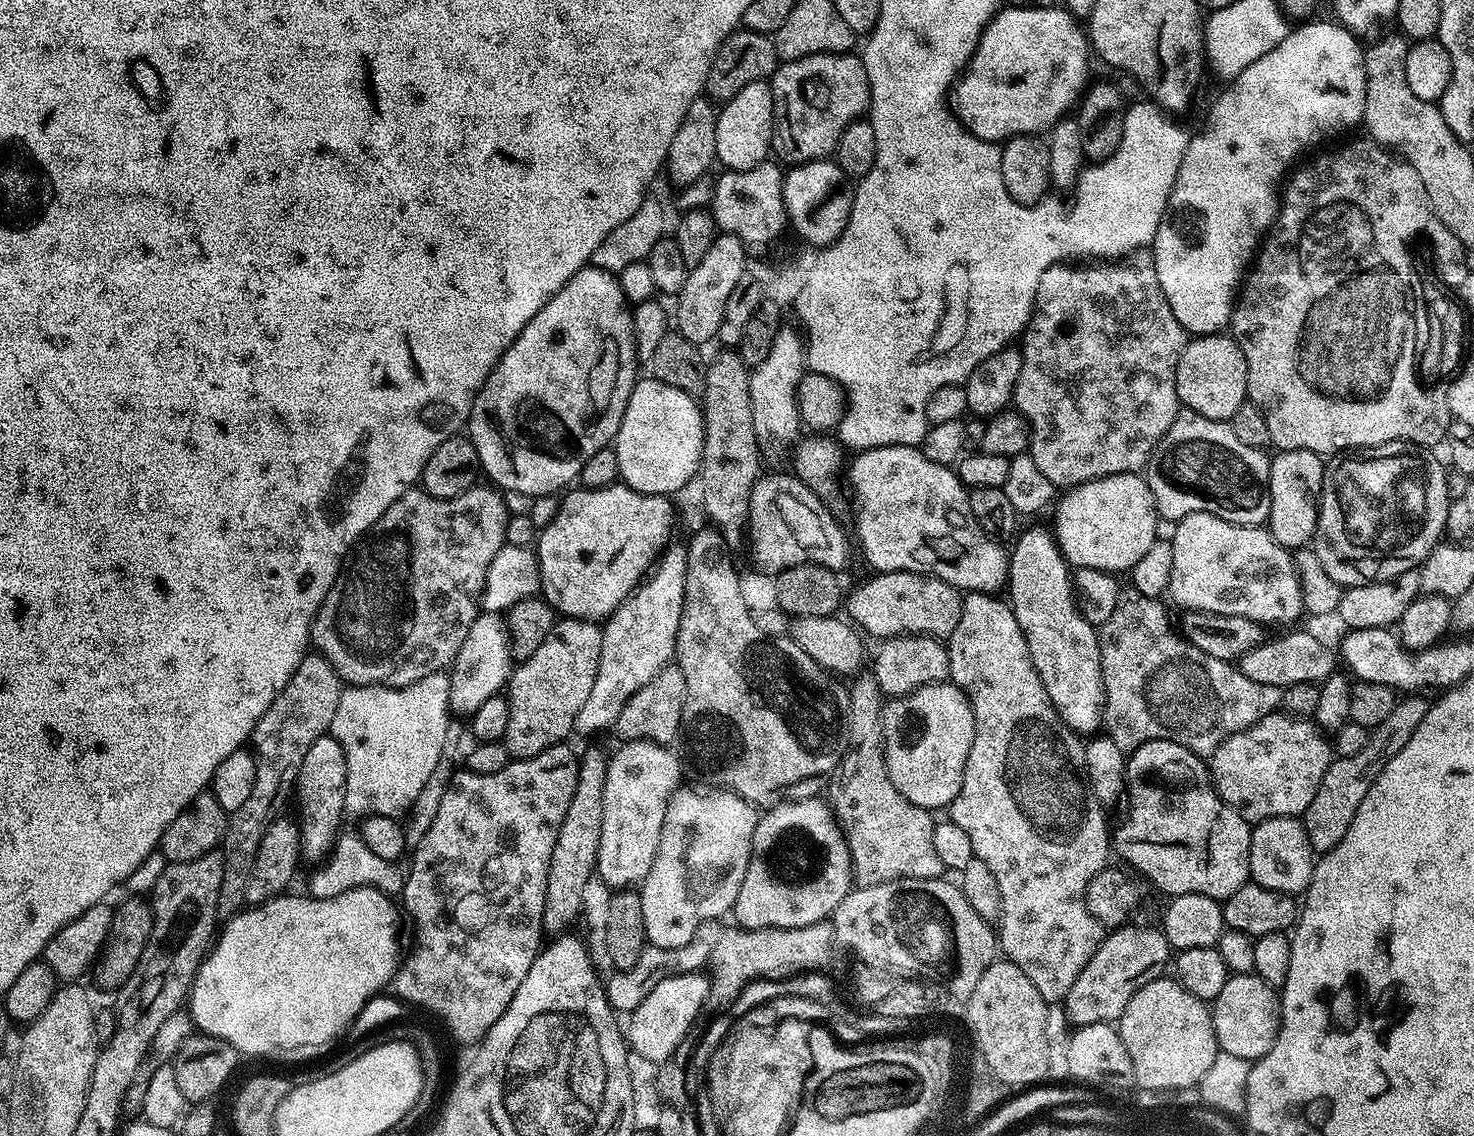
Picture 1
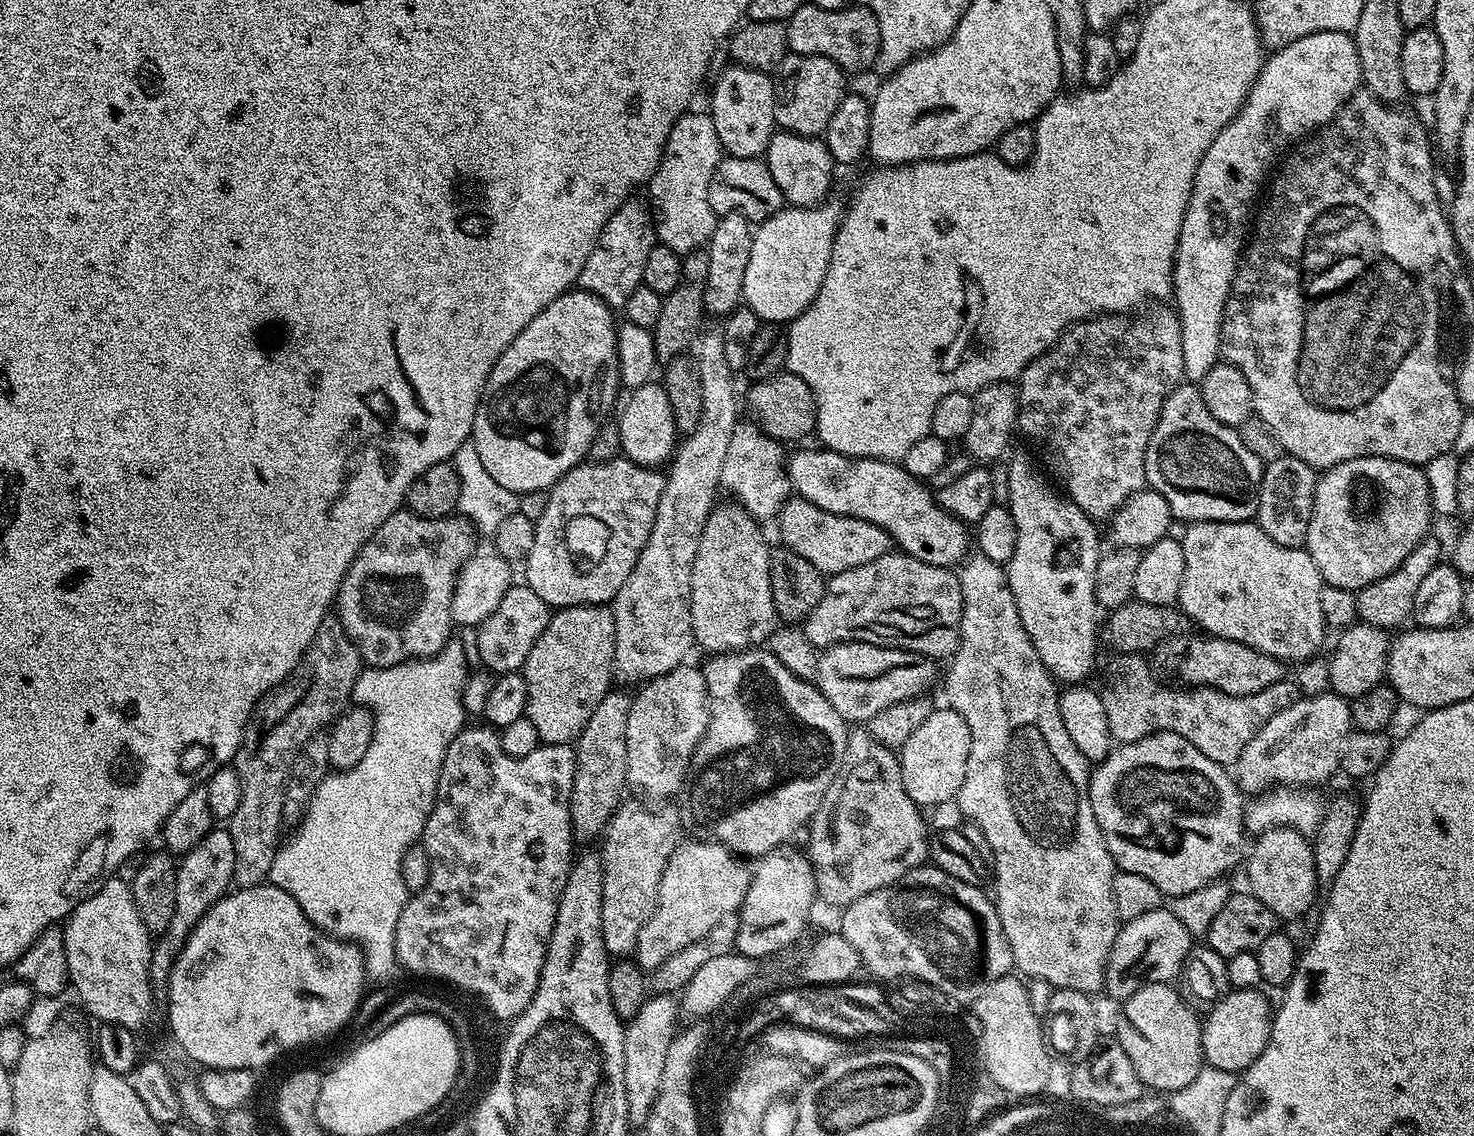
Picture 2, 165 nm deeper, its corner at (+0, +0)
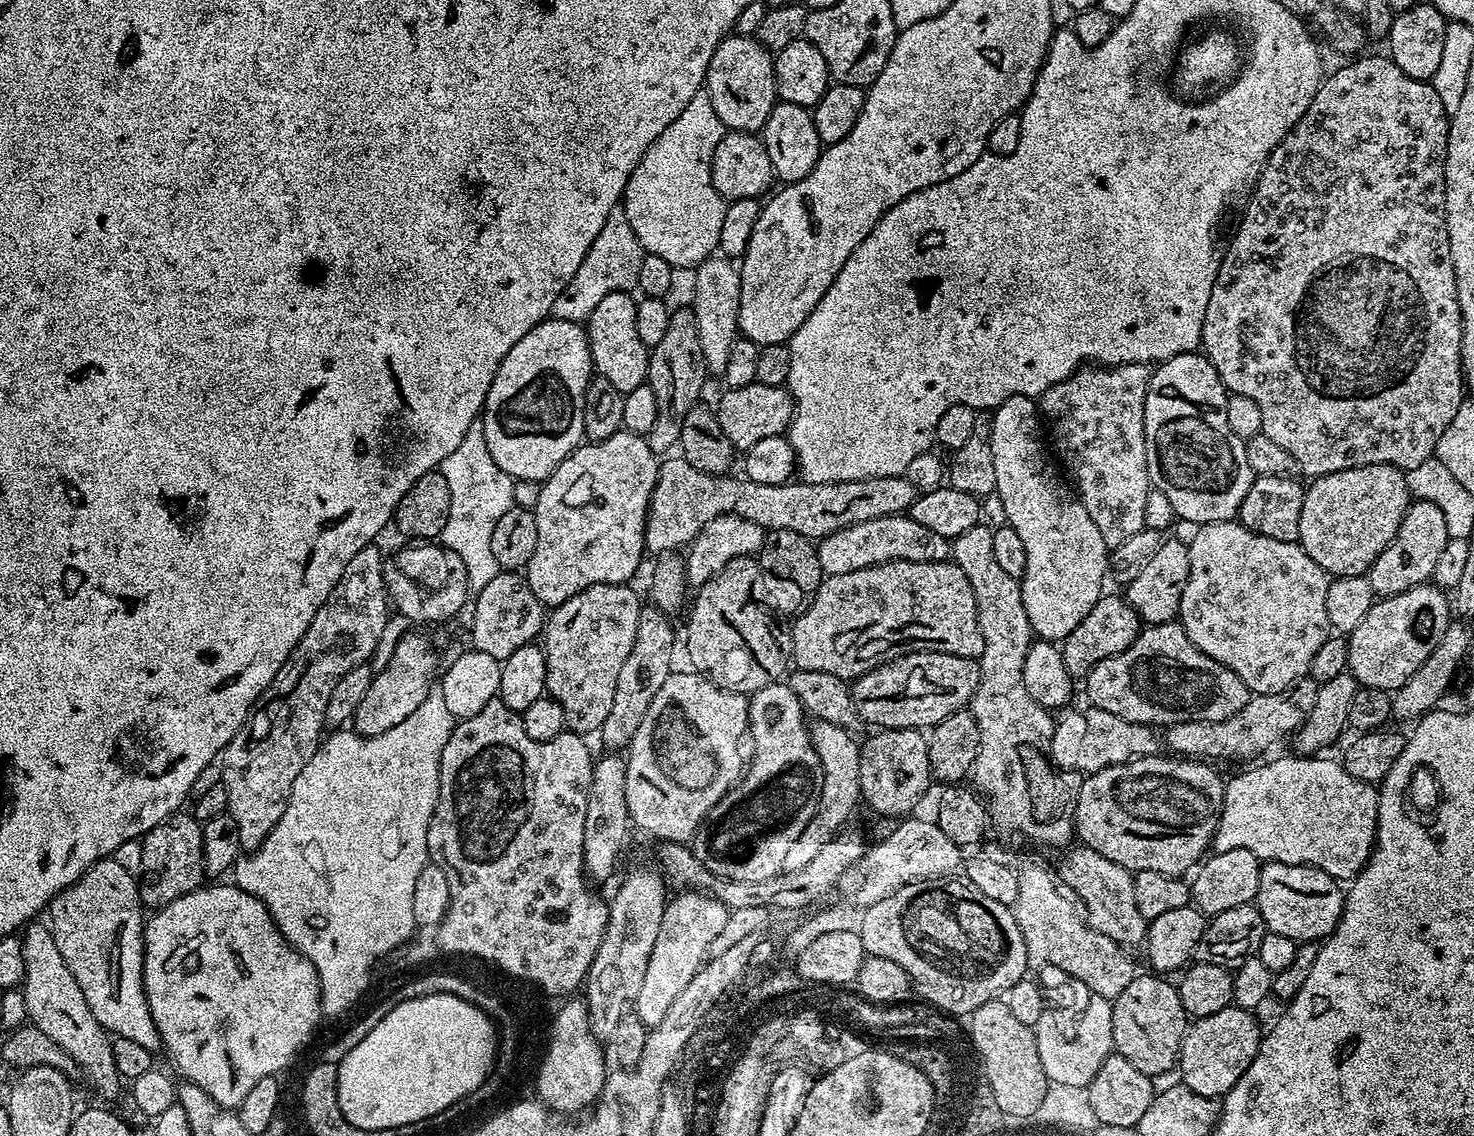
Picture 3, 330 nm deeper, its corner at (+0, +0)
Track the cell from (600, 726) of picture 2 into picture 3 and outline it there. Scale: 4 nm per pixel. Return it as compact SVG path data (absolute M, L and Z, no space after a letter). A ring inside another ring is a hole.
M644 606L640 609L638 634L634 634L634 646L630 646L630 655L622 662L622 671L618 674L618 682L614 686L614 703L610 706L610 714L606 714L606 722L602 722L598 739L608 750L624 750L632 743L634 734L638 734L638 726L642 726L642 717L650 702L654 702L654 694L662 687L662 682L674 671L672 664L672 624L667 615L655 606Z

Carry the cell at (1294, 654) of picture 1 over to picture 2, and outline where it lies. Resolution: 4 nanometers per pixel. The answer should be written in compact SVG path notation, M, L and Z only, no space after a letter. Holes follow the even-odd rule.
M1210 635L1196 636L1191 640L1189 636L1175 636L1155 647L1150 660L1161 677L1169 676L1164 678L1172 682L1183 681L1188 686L1217 688L1219 692L1231 696L1258 694L1258 690L1266 690L1266 686L1274 686L1274 682L1285 679L1286 664L1283 660L1262 654L1242 642L1223 640Z

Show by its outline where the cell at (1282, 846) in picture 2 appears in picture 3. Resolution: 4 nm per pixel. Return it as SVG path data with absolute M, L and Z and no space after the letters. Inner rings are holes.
M1269 860L1260 865L1258 886L1260 889L1254 903L1262 914L1267 931L1283 934L1297 942L1320 942L1331 936L1338 926L1346 892L1343 887L1334 886L1330 874L1311 868L1308 864L1287 864Z

